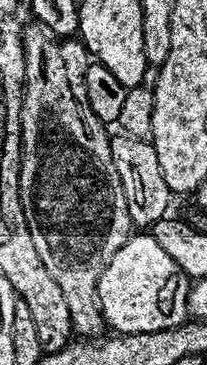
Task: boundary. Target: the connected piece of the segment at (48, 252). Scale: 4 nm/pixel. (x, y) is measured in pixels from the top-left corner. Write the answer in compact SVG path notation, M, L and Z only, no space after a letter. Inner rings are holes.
M33 22L26 27L23 38L25 51L25 93L21 96L21 173L19 174L19 190L21 191L21 205L25 211L25 221L31 230L31 242L35 242L35 250L39 250L39 258L43 258L43 266L51 273L51 278L59 282L59 290L63 290L63 298L67 302L67 310L71 310L71 322L74 333L81 338L97 338L106 331L105 315L101 313L101 303L97 297L97 283L115 250L127 242L134 231L131 218L127 214L127 198L123 198L123 186L119 182L119 174L115 170L115 162L111 158L111 139L106 125L102 124L95 110L91 110L91 102L87 102L87 86L85 75L91 63L91 57L85 51L85 45L77 38L62 38L47 30L41 24Z

